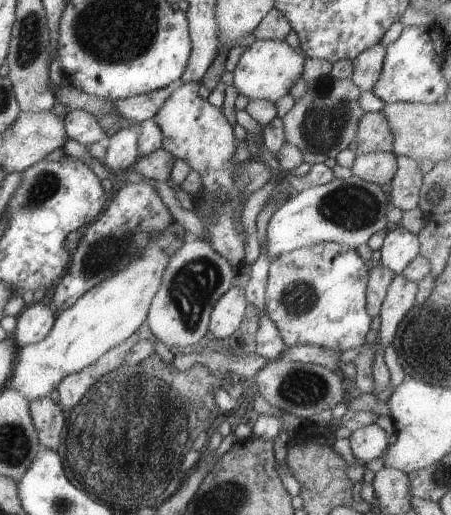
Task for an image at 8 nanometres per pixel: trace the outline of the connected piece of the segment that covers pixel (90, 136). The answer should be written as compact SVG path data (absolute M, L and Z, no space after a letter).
M83 110L67 112L63 118L64 137L74 140L77 144L90 146L100 142L105 144L108 135L104 134L101 126L98 126L96 118Z

